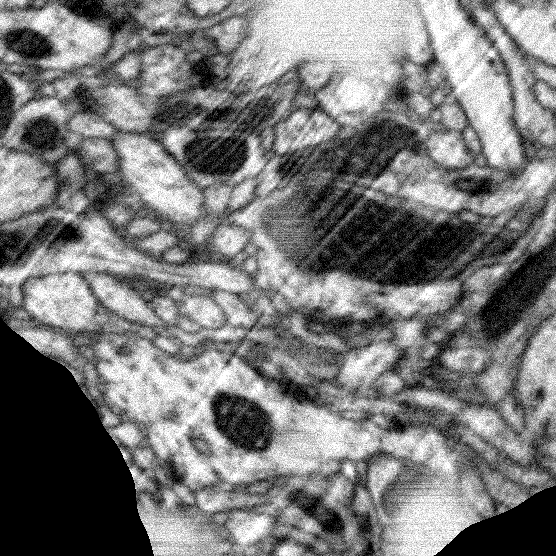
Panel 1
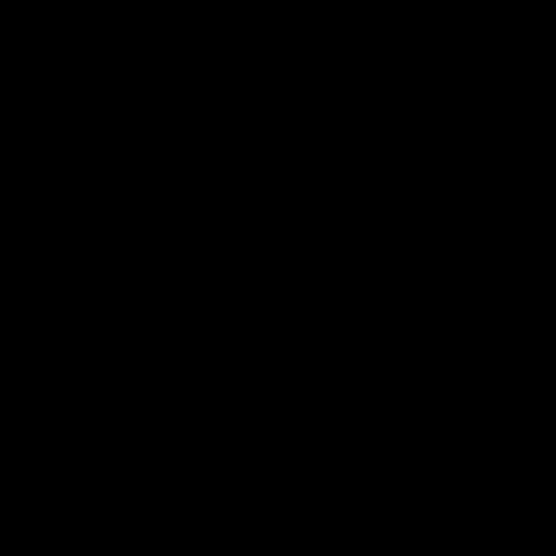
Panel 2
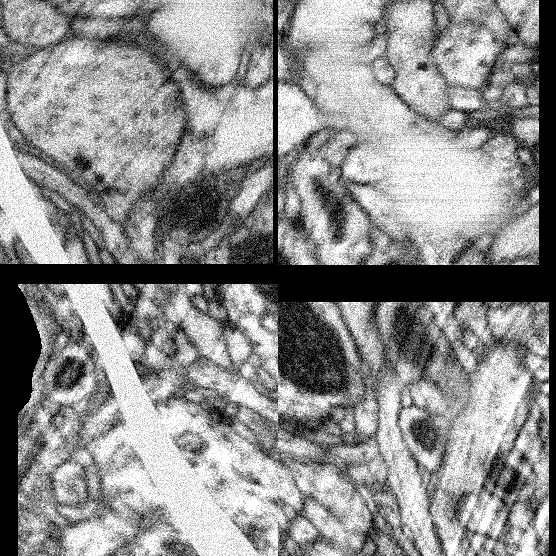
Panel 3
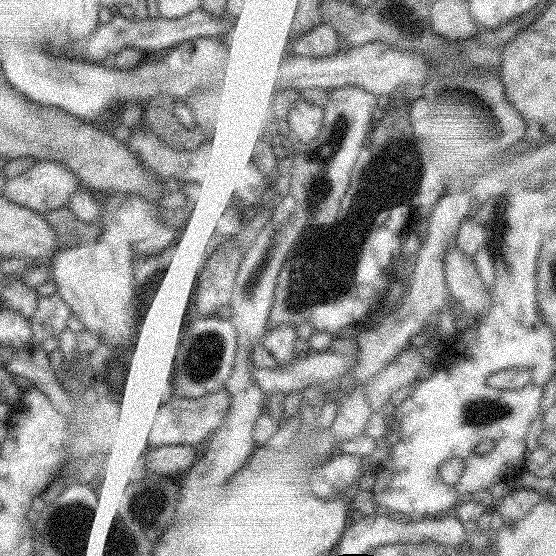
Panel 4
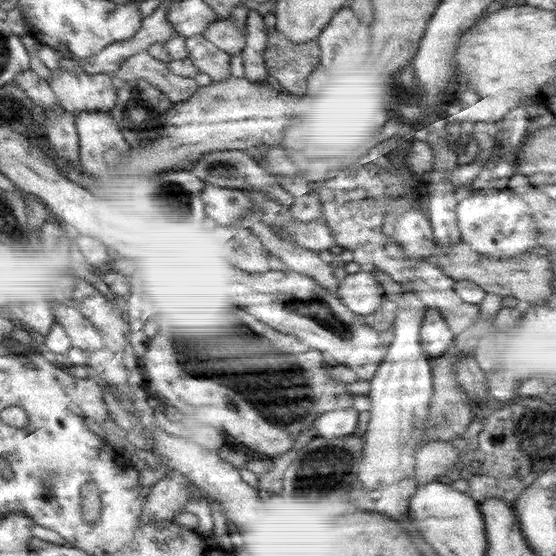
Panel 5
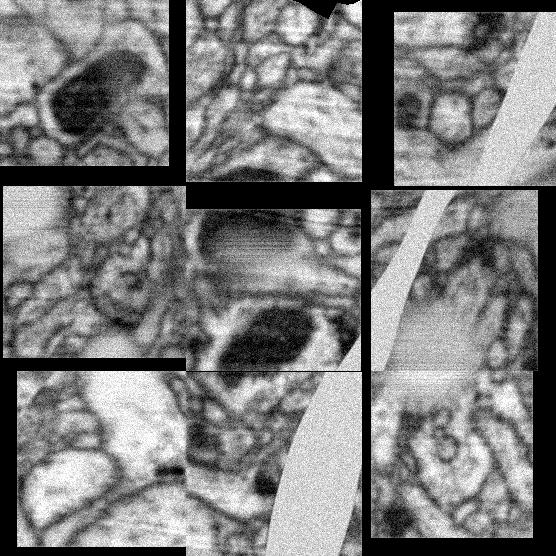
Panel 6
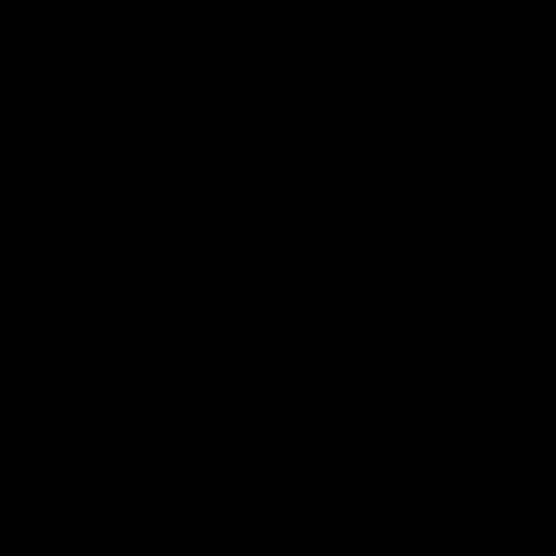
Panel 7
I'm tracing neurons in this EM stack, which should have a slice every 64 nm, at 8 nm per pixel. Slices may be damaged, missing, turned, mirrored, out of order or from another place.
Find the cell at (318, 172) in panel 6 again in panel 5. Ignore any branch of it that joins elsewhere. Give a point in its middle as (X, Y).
(224, 205)

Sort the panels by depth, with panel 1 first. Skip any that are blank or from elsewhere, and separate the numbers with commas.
1, 4, 5, 3, 6

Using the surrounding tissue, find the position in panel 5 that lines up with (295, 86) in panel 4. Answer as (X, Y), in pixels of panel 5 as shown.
(395, 293)

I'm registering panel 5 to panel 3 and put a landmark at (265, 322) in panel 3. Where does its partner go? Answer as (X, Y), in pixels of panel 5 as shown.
(231, 411)

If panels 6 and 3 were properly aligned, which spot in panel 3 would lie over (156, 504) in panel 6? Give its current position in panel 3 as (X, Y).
(159, 118)

